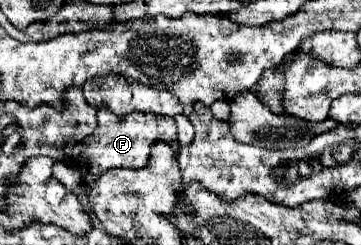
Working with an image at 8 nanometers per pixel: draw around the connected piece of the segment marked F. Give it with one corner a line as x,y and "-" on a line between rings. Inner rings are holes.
100,107
100,109
96,109
96,117
98,117
96,131
90,137
86,137
84,141
80,141
78,149
74,149
74,153
70,153
70,157
74,159
74,165
80,169
86,183
96,181
98,175
102,175
106,169
112,169
112,167
130,167
130,169
144,167
150,157
152,141
160,139
160,141
172,143
178,139
174,119
166,117
166,115
130,111
128,115
118,117
110,109

